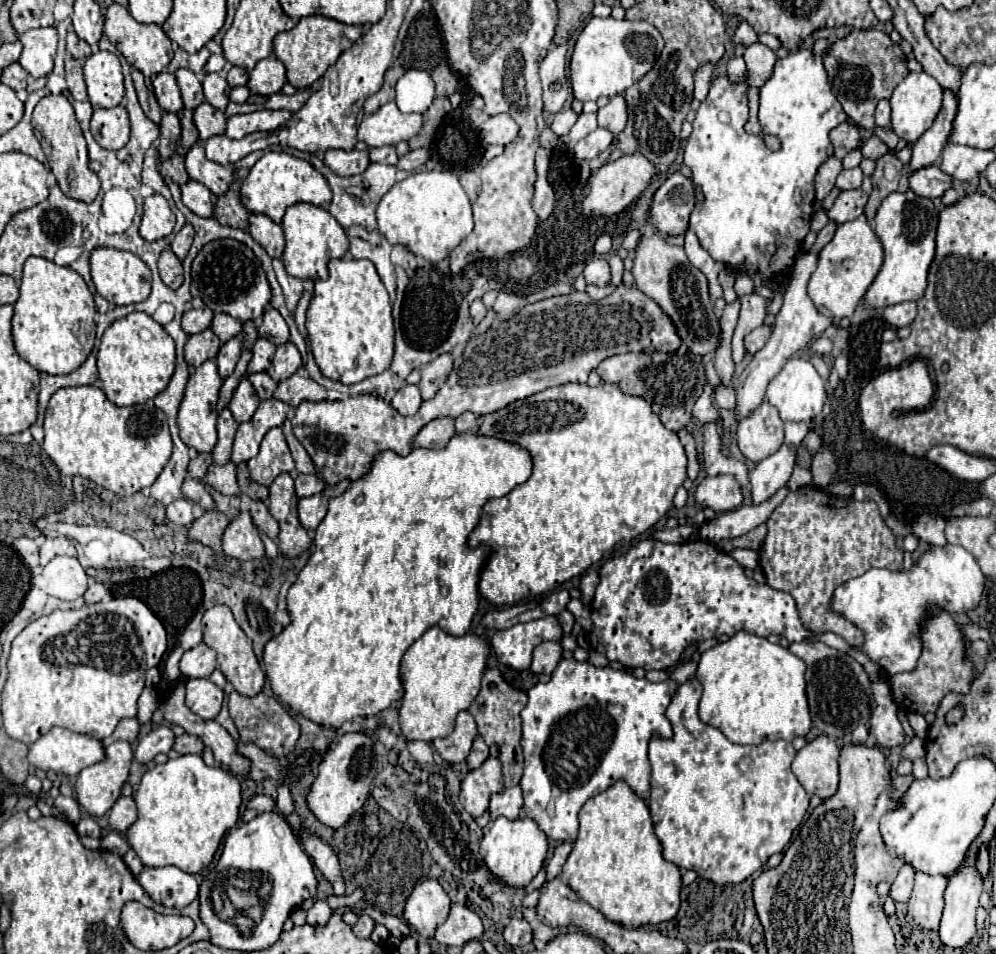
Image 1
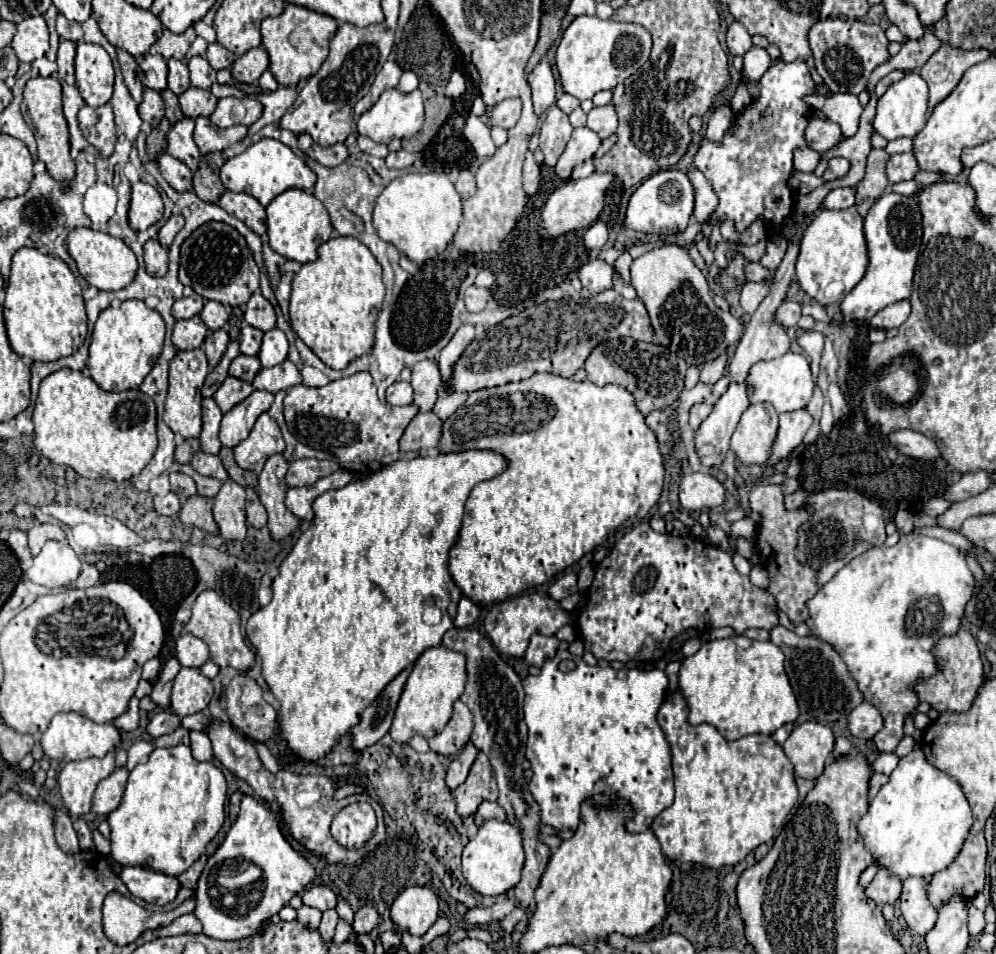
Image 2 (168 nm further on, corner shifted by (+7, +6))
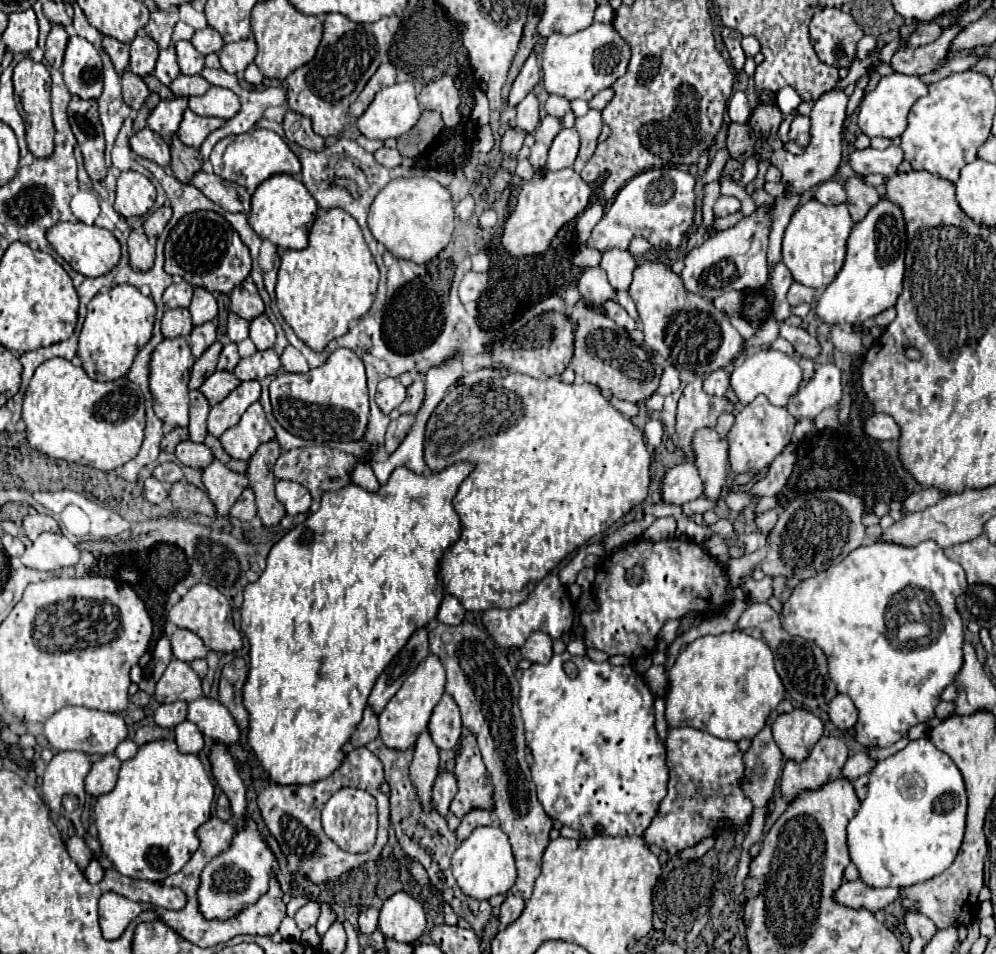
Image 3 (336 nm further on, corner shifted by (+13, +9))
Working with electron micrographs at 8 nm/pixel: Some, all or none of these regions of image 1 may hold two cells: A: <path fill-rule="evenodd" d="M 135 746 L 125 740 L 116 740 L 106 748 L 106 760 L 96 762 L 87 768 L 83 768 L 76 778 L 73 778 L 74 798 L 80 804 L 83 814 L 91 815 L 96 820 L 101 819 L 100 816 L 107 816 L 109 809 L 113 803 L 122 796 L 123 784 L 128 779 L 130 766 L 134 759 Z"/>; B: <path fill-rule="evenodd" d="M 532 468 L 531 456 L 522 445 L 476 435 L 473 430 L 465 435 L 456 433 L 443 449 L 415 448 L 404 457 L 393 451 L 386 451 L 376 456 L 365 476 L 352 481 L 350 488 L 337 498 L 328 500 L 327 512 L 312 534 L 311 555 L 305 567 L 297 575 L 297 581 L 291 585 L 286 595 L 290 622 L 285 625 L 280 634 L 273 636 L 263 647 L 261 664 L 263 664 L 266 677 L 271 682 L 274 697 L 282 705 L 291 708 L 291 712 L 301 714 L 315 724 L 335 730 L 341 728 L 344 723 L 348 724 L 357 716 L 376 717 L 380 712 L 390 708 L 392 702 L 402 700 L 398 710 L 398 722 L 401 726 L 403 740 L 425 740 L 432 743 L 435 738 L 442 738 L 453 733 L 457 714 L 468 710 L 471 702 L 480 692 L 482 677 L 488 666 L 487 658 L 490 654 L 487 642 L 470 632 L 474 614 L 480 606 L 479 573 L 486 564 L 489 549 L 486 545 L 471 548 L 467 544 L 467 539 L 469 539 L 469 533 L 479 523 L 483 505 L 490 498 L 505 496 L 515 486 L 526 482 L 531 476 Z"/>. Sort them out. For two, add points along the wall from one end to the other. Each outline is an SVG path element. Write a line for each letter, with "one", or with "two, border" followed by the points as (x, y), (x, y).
A: one
B: two, border (469, 632), (452, 635), (436, 625), (429, 627), (401, 658), (402, 699)

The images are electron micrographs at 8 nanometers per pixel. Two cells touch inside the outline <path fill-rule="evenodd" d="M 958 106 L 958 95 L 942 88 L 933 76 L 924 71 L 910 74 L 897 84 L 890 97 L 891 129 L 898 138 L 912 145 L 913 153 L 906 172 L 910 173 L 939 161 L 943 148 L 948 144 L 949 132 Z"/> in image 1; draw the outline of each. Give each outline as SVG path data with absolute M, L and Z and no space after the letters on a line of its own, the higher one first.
M910 71L910 74L897 84L890 97L890 130L895 132L898 138L906 140L909 145L917 142L917 139L921 138L921 135L933 125L933 121L941 110L942 98L942 87L933 76L924 71L919 73Z
M942 88L943 98L941 110L937 114L933 125L926 130L917 142L912 144L912 158L906 167L910 173L925 166L931 166L939 161L943 148L948 144L949 132L952 130L952 122L958 106L958 95L952 90Z

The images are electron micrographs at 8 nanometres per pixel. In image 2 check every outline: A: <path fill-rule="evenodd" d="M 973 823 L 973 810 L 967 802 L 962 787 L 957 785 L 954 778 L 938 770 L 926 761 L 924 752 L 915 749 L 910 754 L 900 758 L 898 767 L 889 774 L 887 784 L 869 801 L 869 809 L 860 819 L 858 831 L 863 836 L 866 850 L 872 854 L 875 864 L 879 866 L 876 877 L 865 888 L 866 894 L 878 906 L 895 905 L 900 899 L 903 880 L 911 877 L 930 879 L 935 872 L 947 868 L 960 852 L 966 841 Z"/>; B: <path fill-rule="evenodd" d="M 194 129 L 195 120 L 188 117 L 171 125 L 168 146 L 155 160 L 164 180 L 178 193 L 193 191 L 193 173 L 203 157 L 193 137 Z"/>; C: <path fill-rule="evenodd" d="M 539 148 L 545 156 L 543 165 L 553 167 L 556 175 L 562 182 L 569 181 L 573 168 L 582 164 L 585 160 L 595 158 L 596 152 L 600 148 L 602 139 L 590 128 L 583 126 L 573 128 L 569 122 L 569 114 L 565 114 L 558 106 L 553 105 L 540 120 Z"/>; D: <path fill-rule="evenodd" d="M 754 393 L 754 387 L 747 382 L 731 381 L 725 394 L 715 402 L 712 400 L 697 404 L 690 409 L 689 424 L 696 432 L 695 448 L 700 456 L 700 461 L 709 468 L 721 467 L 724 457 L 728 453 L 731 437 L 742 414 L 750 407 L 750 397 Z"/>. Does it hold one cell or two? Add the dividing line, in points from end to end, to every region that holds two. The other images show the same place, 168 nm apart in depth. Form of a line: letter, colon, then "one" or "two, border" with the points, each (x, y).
A: two, border (879, 867), (885, 866), (902, 880)
B: two, border (165, 151), (179, 159), (192, 173)
C: two, border (573, 128), (565, 148), (554, 167)
D: two, border (713, 402), (709, 413), (699, 423), (697, 430)

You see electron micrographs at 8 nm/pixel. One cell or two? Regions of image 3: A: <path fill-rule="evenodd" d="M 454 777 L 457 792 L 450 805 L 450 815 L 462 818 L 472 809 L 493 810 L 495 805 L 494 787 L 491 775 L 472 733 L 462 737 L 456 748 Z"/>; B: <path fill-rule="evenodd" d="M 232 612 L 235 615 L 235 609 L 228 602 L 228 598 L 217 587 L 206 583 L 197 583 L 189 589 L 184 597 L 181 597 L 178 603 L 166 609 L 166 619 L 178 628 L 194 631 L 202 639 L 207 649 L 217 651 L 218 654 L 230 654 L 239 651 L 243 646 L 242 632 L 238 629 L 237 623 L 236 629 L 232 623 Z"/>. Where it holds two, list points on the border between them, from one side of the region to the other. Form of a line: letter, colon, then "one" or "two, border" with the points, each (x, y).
A: one
B: one

